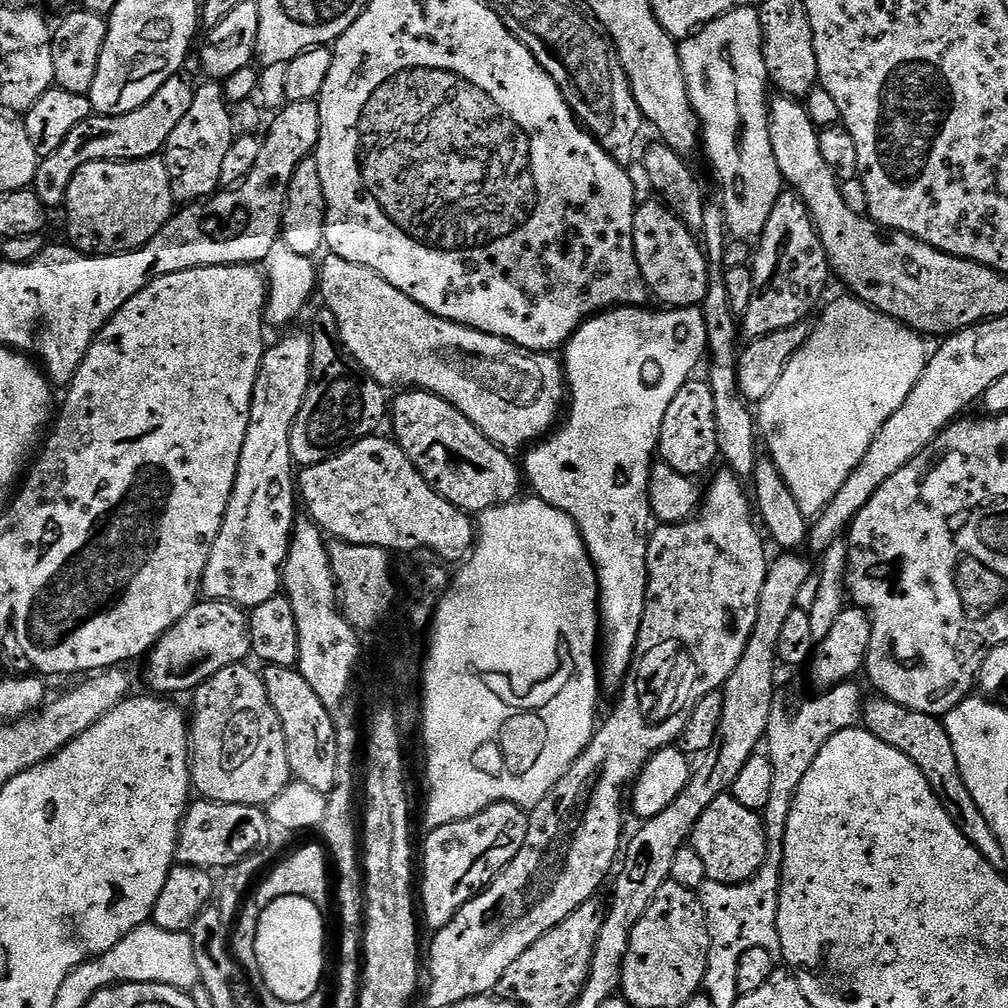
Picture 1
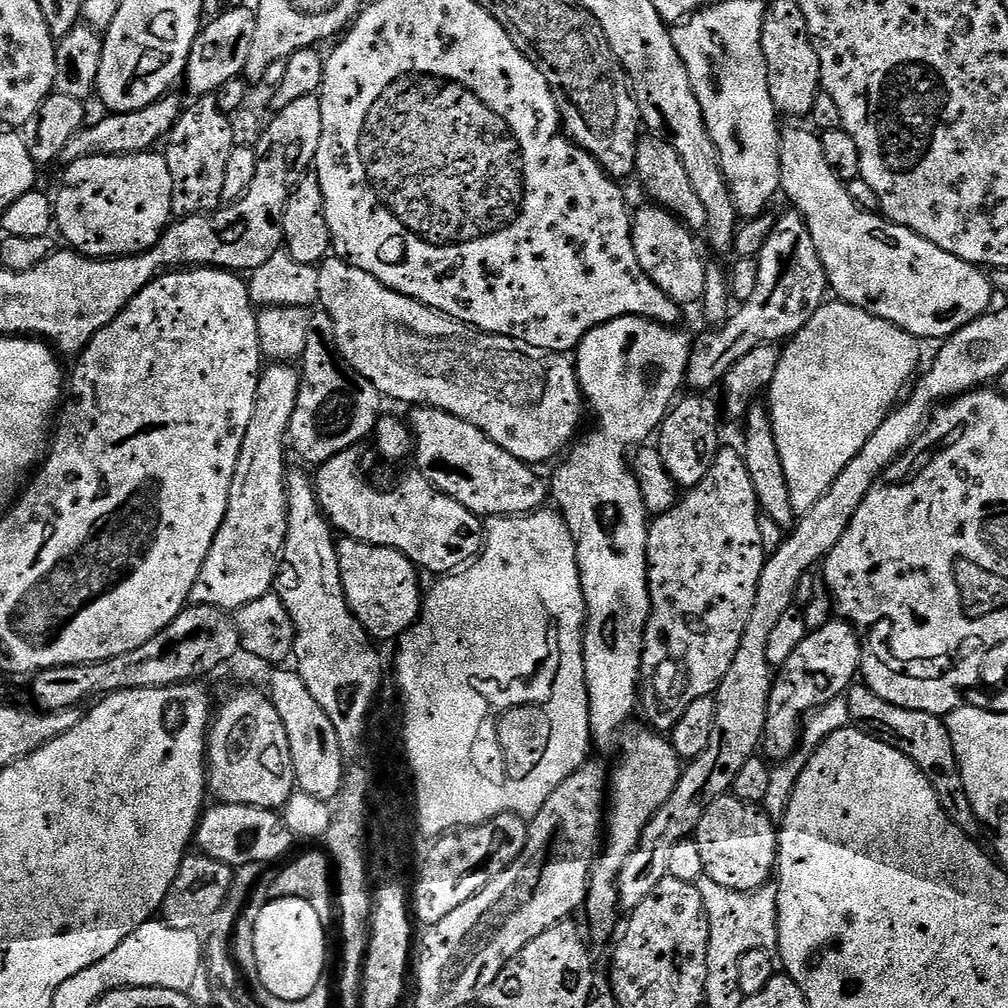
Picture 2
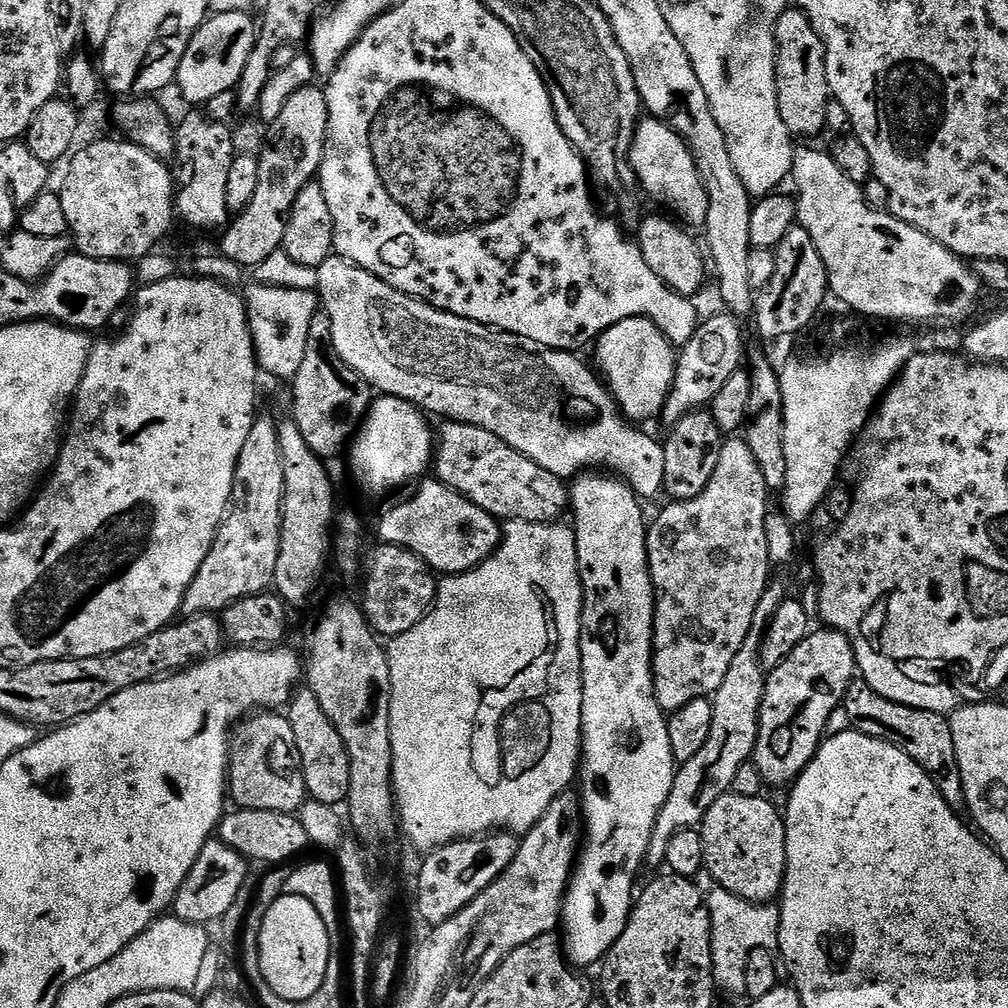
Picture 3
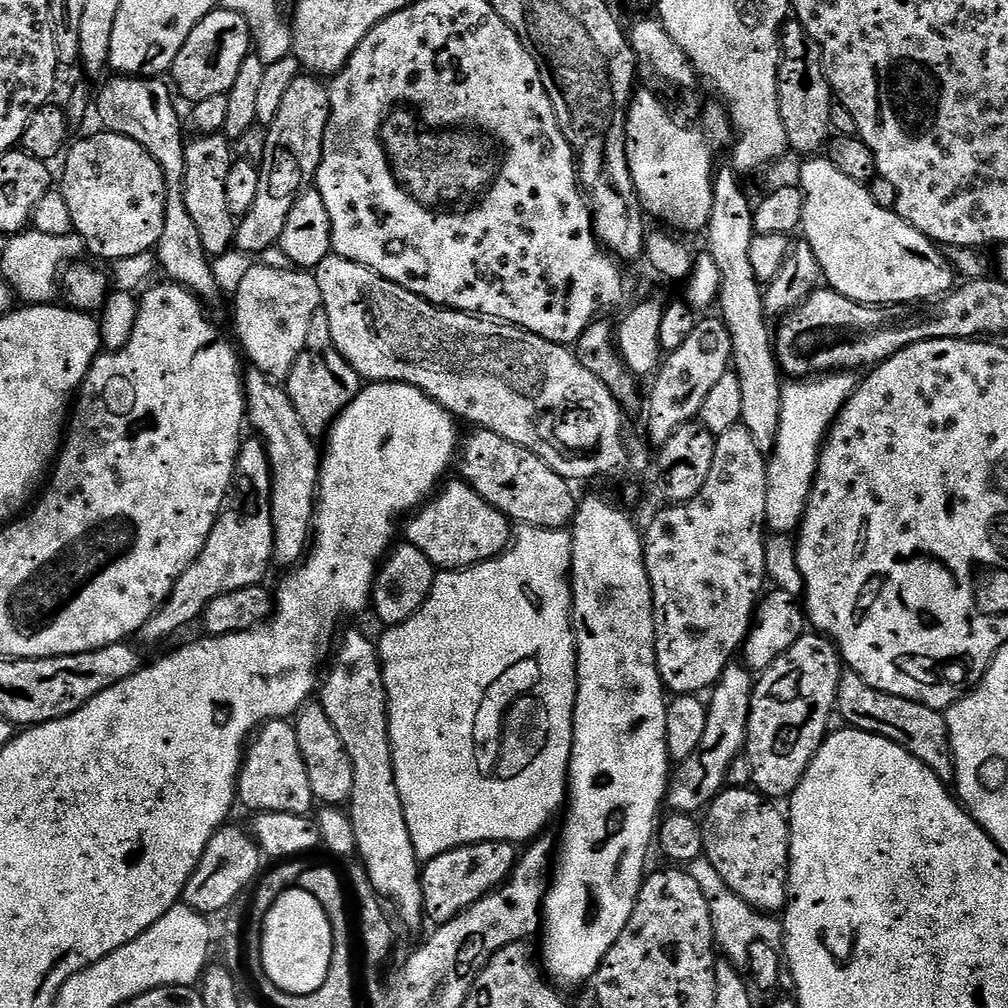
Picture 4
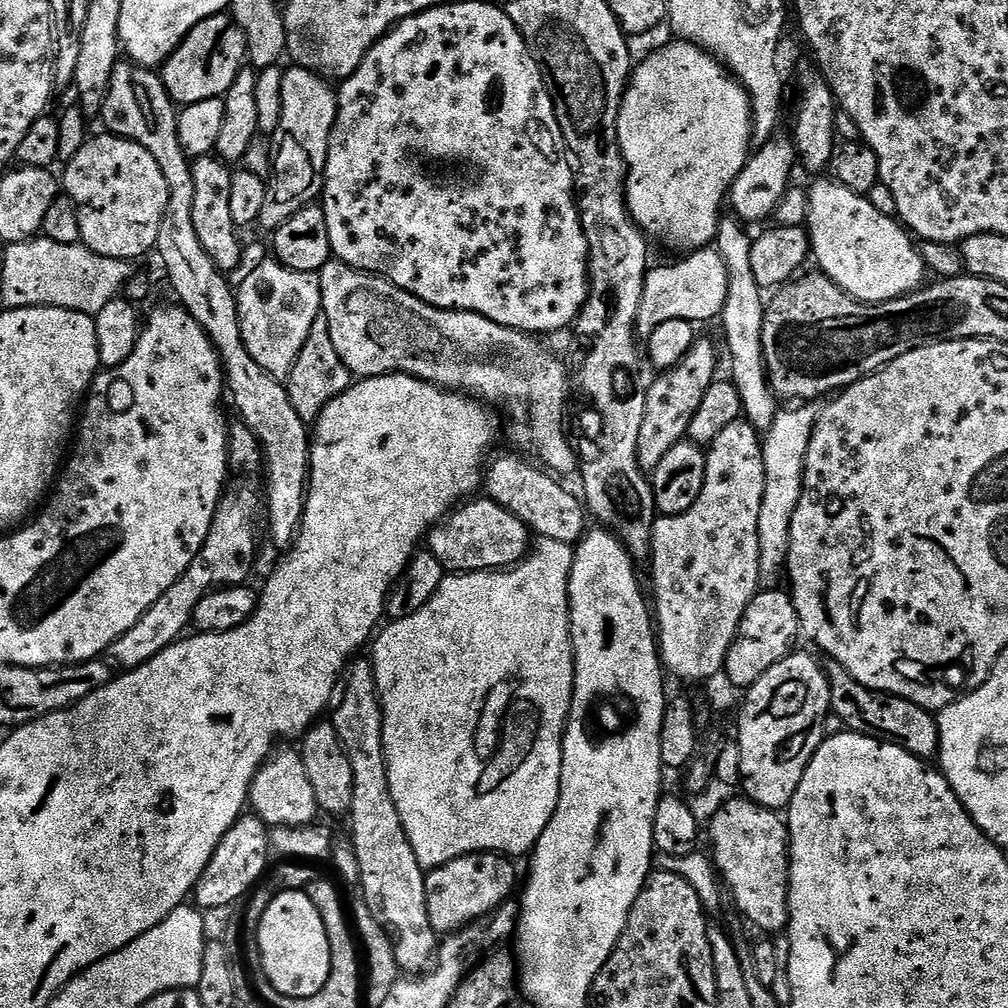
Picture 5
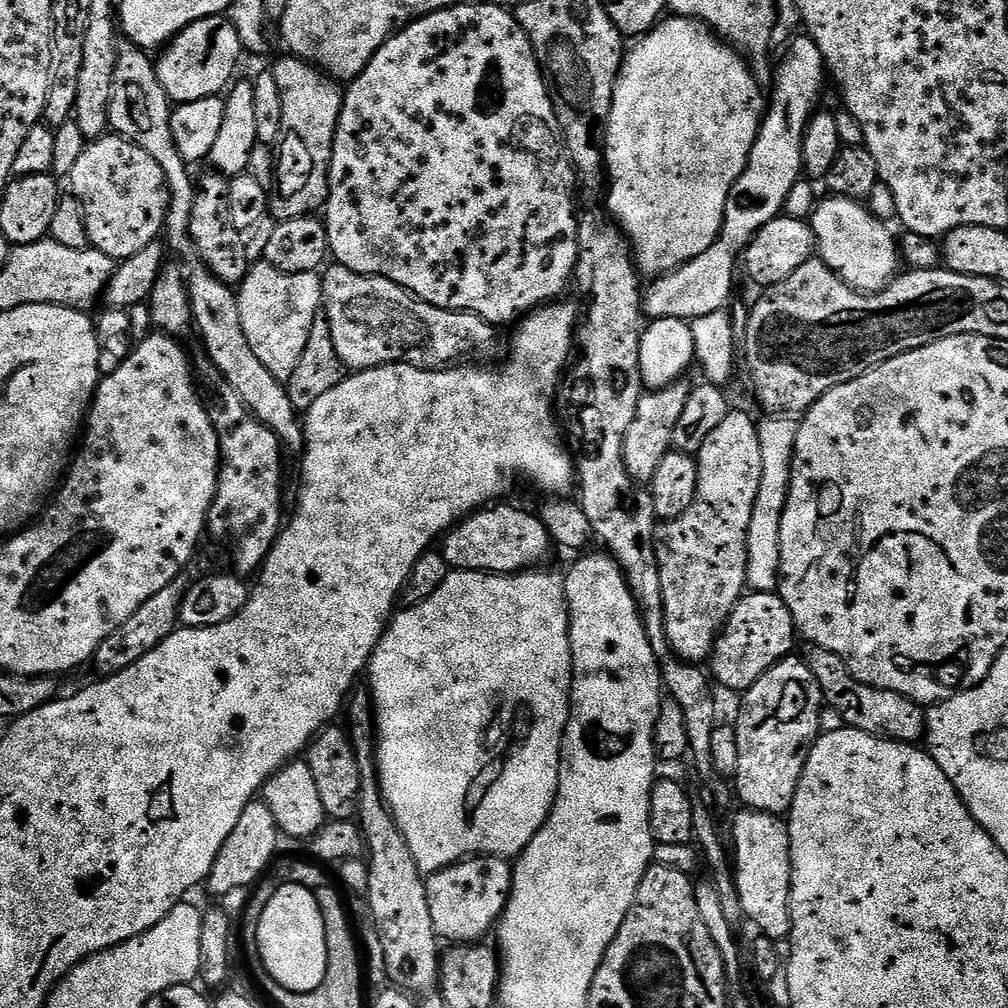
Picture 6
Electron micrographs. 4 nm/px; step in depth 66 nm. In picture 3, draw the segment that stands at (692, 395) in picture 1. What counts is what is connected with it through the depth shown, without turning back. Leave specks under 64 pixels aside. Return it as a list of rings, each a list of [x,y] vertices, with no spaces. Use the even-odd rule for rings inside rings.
[[[697,410],[686,414],[677,424],[671,425],[668,440],[663,441],[666,454],[666,478],[664,492],[673,501],[698,498],[718,466],[718,454],[722,443],[720,427],[714,422],[711,411]]]

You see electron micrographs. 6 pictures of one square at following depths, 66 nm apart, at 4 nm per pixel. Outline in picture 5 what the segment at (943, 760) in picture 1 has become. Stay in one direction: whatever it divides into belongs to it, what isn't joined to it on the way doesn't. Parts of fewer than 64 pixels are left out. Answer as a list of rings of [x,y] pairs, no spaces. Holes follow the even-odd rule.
[[[828,660],[824,664],[824,673],[830,682],[830,709],[831,715],[841,720],[843,727],[850,732],[860,732],[864,736],[875,736],[877,740],[887,740],[890,744],[896,744],[905,748],[910,754],[921,758],[935,757],[940,751],[940,735],[936,725],[936,716],[927,708],[918,706],[901,696],[892,696],[889,692],[871,692],[862,682],[858,682],[850,673],[845,670],[837,660]]]

